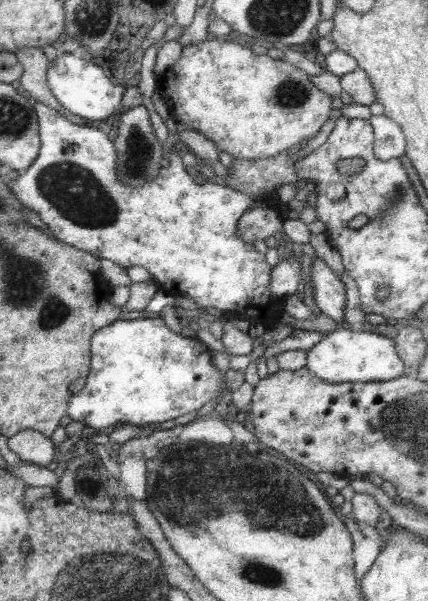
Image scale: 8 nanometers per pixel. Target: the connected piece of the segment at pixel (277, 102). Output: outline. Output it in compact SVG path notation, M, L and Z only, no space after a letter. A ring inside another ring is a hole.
M203 39L197 44L190 44L182 47L179 58L162 72L161 75L154 77L157 84L157 91L160 93L161 100L165 103L169 114L172 118L190 128L195 132L198 132L201 136L204 136L207 140L212 140L215 148L218 151L225 152L225 154L231 154L233 158L243 158L245 160L257 160L287 152L298 144L302 144L305 140L310 140L311 136L317 134L317 130L321 128L321 124L329 118L331 112L331 97L329 95L319 91L312 83L312 79L309 75L297 69L297 67L287 63L285 61L279 62L279 59L271 59L269 56L255 55L251 52L250 48L245 46L237 46L233 42L227 42L227 40L207 40Z

